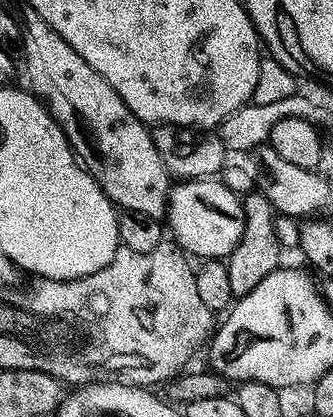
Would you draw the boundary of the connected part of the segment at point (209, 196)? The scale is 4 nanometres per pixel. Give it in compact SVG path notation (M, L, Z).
M219 179L179 181L170 186L167 194L165 225L168 230L171 228L174 244L184 254L198 259L226 259L237 247L243 230L240 194L231 191Z

